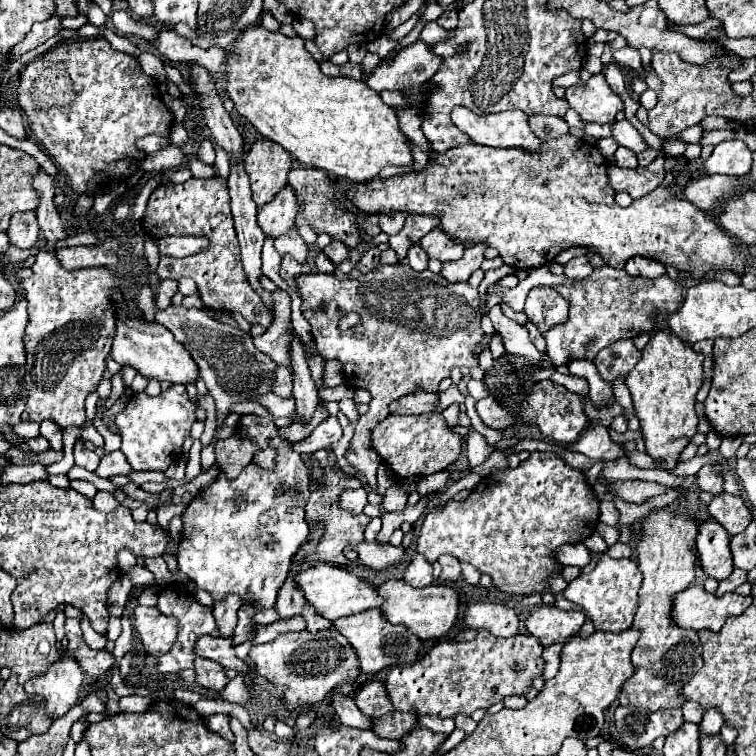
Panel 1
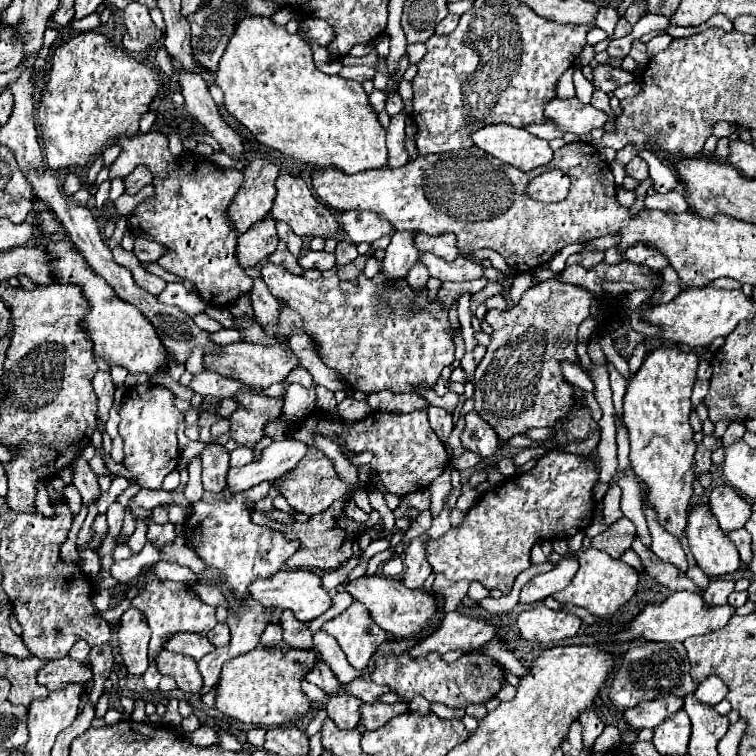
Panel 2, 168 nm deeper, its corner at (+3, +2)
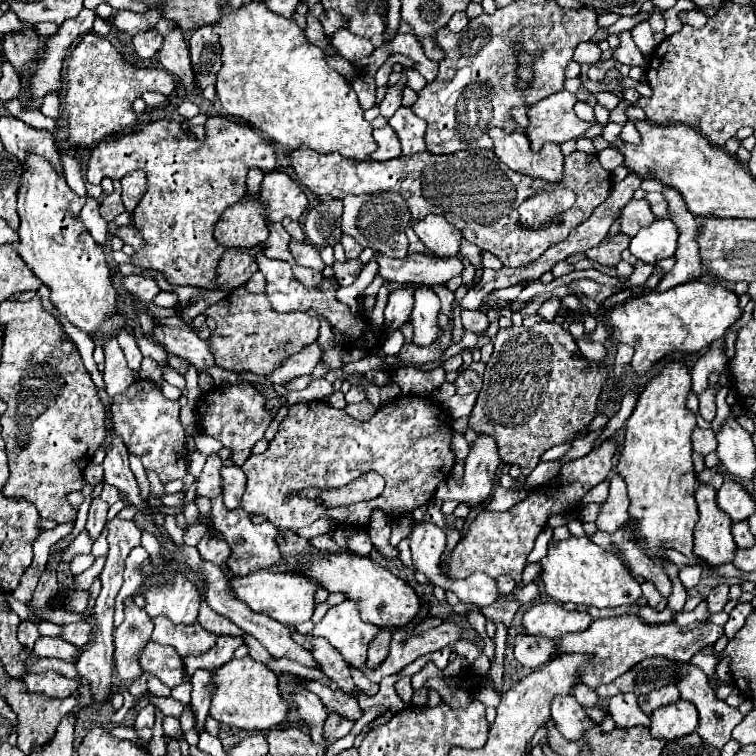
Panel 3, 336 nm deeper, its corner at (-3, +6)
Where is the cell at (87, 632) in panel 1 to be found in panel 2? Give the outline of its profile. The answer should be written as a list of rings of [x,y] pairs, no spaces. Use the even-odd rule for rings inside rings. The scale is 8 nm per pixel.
[[[80,639],[80,641],[78,641],[78,643],[76,643],[72,649],[70,649],[68,657],[72,657],[74,661],[86,661],[88,653],[90,653],[90,647],[88,647],[88,643]]]

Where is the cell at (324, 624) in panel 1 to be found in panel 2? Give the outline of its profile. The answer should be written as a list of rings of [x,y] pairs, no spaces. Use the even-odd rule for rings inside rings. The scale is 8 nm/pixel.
[[[324,631],[314,633],[314,643],[316,643],[316,649],[318,649],[322,661],[332,669],[332,673],[336,675],[336,679],[342,685],[352,683],[354,679],[360,679],[364,675],[362,671],[356,671],[348,665],[346,657],[344,657],[344,651],[336,643],[336,639],[332,639],[328,633],[324,633]]]

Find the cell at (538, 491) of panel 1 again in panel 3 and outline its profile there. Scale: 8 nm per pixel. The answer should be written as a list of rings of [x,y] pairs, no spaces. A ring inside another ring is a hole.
[[[606,439],[598,449],[592,449],[588,455],[572,459],[562,463],[558,479],[558,485],[540,485],[532,489],[526,499],[518,501],[508,511],[480,511],[476,519],[470,523],[464,537],[458,541],[458,545],[452,549],[446,571],[452,579],[466,579],[472,573],[486,573],[492,579],[498,579],[500,575],[510,575],[516,583],[522,581],[522,571],[526,567],[526,559],[534,547],[536,537],[542,533],[542,529],[548,525],[548,519],[552,515],[566,515],[572,511],[578,511],[584,495],[596,487],[598,483],[606,481],[612,471],[612,459],[616,453],[616,441]]]

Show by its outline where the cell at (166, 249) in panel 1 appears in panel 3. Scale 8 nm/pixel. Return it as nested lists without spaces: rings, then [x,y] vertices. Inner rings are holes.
[[[108,223],[108,231],[110,231],[110,235],[118,235],[120,239],[124,239],[124,243],[132,245],[134,251],[140,251],[146,245],[146,241],[142,239],[142,235],[138,233],[138,229],[134,225],[116,227],[116,223]]]

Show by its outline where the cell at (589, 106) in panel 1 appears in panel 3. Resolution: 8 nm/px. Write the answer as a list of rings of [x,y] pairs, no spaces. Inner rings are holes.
[[[562,91],[528,107],[530,125],[526,127],[526,135],[530,137],[534,151],[538,151],[548,141],[562,143],[576,139],[594,125],[592,121],[582,121],[574,113],[576,103],[578,99],[574,93]]]

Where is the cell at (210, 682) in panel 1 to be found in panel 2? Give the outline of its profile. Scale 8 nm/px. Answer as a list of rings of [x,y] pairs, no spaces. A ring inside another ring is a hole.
[[[160,651],[160,655],[156,657],[156,667],[162,675],[174,677],[178,689],[182,689],[182,691],[198,693],[202,689],[202,677],[200,677],[196,661],[192,661],[192,657],[170,653],[170,651]]]

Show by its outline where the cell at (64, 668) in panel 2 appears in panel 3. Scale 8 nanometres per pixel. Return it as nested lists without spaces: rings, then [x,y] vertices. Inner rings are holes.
[[[42,671],[42,673],[34,673],[34,675],[26,675],[24,683],[28,687],[28,691],[34,693],[46,693],[48,697],[68,697],[72,695],[78,687],[80,687],[80,677],[66,677],[62,673],[56,671]]]

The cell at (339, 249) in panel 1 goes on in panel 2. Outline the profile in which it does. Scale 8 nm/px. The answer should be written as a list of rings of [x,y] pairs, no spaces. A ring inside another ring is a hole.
[[[308,251],[306,255],[298,257],[298,263],[302,269],[318,269],[318,271],[326,271],[336,265],[334,253],[326,253],[326,251]]]

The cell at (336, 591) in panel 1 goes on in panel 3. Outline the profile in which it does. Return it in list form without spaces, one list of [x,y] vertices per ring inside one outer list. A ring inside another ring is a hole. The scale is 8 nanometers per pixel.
[[[258,571],[258,573],[250,573],[246,577],[234,577],[230,579],[230,585],[236,593],[236,597],[240,601],[244,601],[252,611],[256,613],[266,613],[270,617],[274,617],[280,623],[304,623],[312,617],[314,609],[316,609],[316,589],[318,583],[306,575],[300,573],[280,573],[280,571]]]

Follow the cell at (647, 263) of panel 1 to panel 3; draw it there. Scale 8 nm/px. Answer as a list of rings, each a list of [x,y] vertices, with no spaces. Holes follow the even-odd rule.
[[[658,219],[654,225],[640,229],[632,241],[630,241],[630,253],[644,261],[654,265],[660,259],[674,257],[678,245],[678,231],[676,225],[670,219]]]

